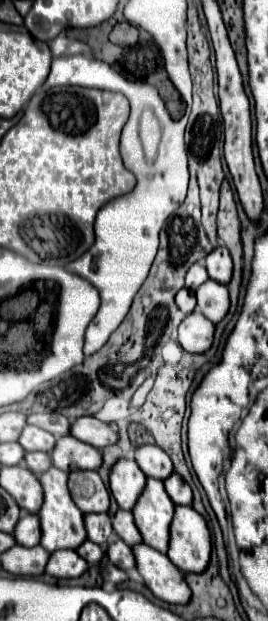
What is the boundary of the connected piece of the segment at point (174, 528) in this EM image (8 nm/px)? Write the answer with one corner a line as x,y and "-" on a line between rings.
176,506
170,524
168,558
182,572
200,572
208,566
212,550
210,530
192,506

